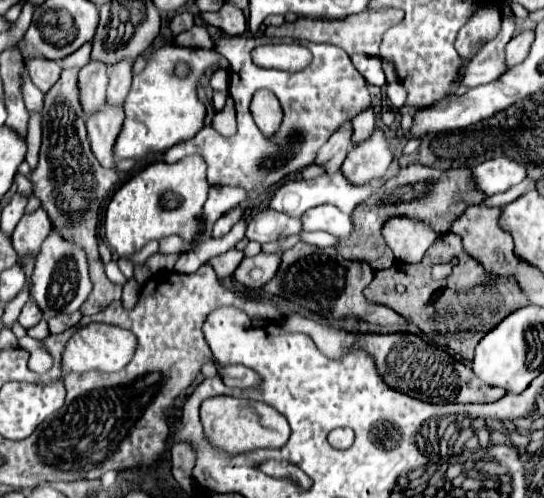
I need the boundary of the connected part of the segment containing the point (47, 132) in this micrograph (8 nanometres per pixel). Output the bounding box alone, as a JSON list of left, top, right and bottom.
[29,69,121,315]

